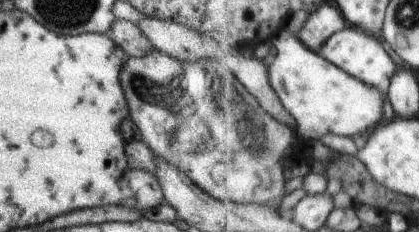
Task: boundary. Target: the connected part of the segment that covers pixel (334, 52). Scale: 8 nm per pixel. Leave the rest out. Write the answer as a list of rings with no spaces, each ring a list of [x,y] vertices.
[[[349,24],[344,30],[333,34],[318,53],[356,78],[362,79],[364,82],[370,83],[385,92],[387,98],[385,99],[384,123],[391,123],[398,118],[392,103],[389,101],[389,88],[397,74],[398,66],[392,60],[392,56],[386,52],[382,39],[376,35],[371,35],[360,27],[352,27]]]

